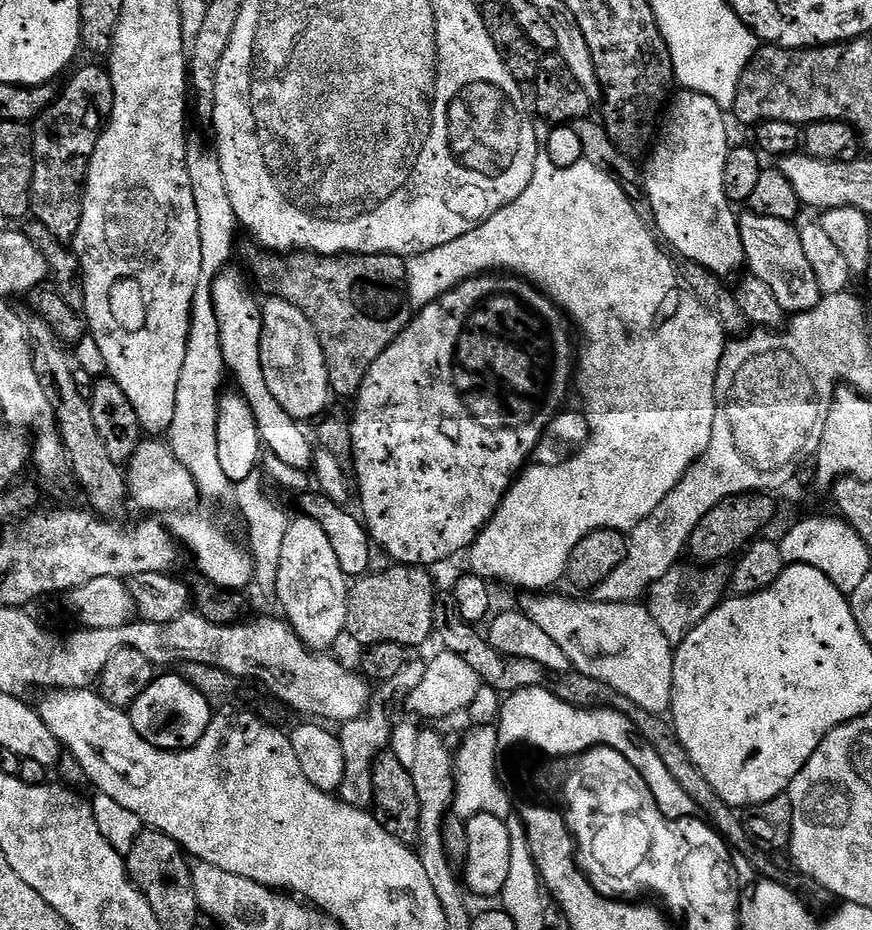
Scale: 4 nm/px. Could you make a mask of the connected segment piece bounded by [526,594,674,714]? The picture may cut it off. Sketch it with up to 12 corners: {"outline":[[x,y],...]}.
{"outline":[[533,595],[575,671],[673,707],[674,644],[643,603]]}

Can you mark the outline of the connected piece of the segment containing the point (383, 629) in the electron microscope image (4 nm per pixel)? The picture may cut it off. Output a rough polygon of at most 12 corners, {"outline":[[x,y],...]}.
{"outline":[[389,566],[348,594],[361,646],[424,644],[435,626],[431,571]]}

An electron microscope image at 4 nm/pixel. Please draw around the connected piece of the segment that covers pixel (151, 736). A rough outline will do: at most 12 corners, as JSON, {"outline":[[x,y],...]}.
{"outline":[[157,675],[134,730],[166,752],[194,748],[213,705],[183,675]]}

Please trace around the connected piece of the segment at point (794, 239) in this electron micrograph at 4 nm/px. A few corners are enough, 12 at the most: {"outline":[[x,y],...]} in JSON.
{"outline":[[739,217],[743,259],[785,313],[817,308],[797,225]]}

